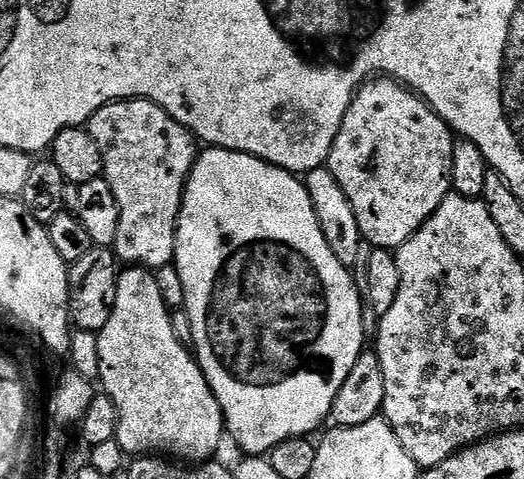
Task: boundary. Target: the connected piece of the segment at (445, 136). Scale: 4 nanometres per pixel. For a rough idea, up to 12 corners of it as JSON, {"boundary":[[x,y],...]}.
{"boundary":[[390,76],[331,149],[364,239],[394,252],[452,193],[456,135]]}

